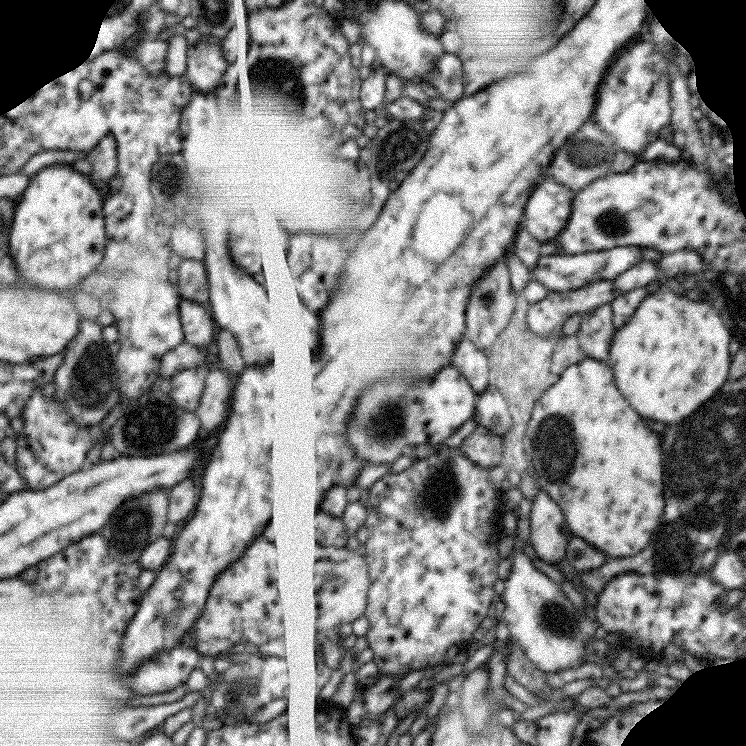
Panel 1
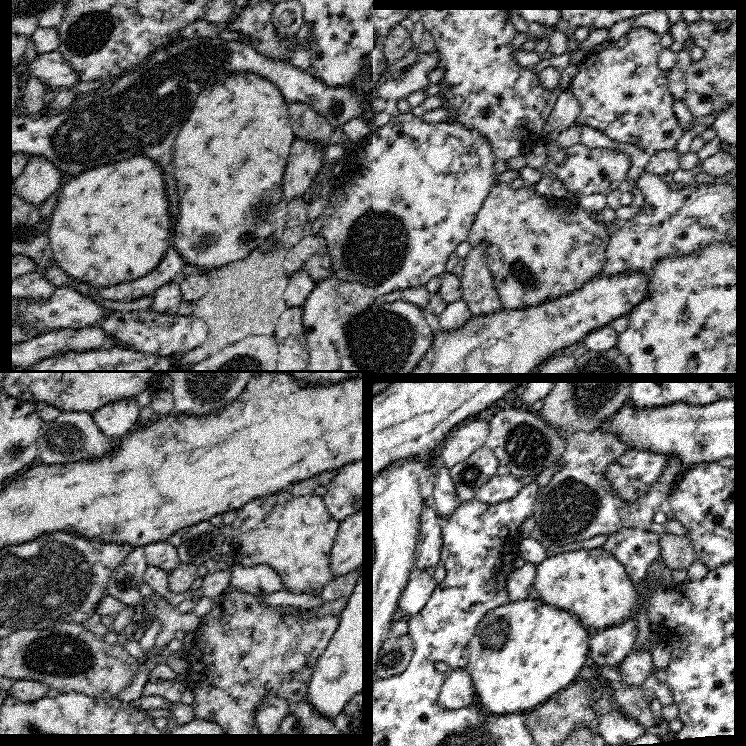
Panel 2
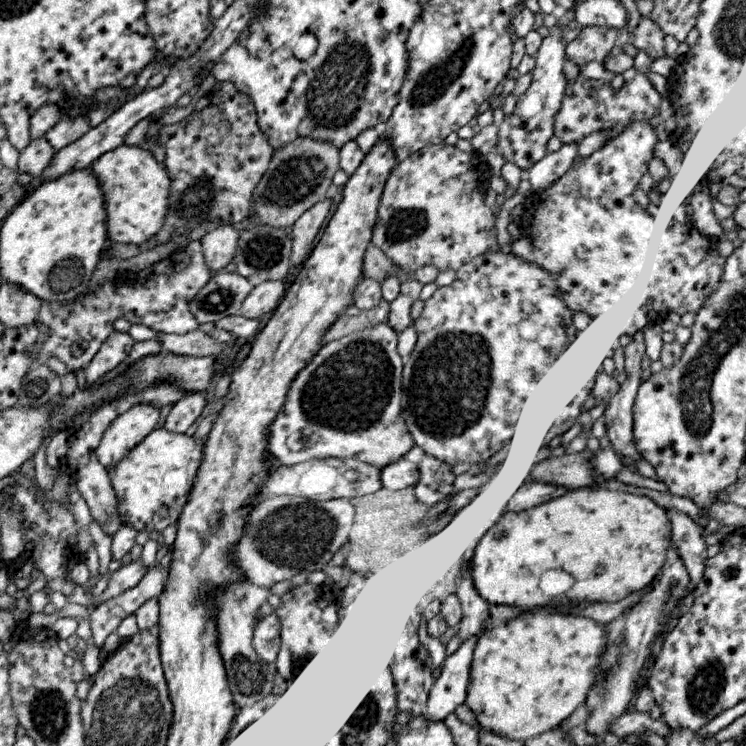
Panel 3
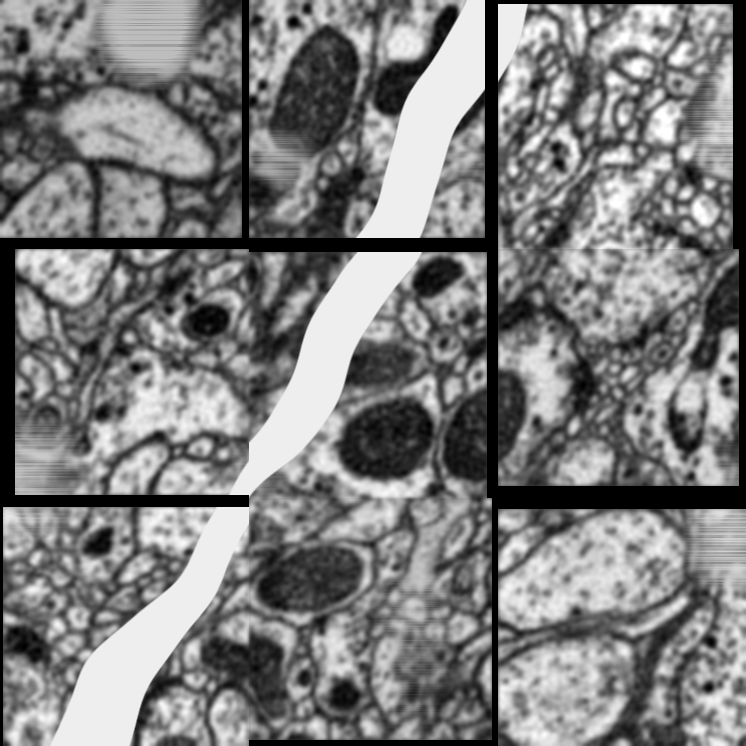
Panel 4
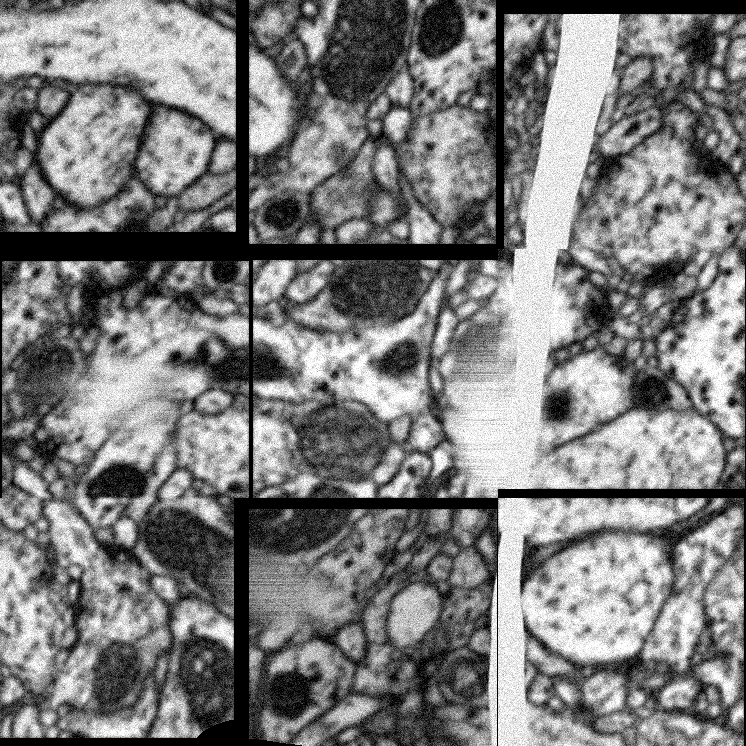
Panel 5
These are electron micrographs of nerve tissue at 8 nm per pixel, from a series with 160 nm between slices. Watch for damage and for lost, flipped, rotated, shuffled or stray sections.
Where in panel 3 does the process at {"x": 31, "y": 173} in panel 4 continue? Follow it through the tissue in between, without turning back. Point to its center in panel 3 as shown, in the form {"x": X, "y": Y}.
{"x": 33, "y": 160}

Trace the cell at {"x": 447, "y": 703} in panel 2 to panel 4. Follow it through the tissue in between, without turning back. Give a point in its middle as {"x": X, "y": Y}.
{"x": 31, "y": 319}

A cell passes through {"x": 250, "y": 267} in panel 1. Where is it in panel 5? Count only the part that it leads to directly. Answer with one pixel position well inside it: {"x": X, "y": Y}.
{"x": 116, "y": 495}

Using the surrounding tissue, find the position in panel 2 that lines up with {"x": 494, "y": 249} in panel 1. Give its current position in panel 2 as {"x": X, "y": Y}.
{"x": 179, "y": 405}

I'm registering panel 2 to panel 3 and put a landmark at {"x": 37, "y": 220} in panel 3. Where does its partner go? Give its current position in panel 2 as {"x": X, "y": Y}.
{"x": 557, "y": 659}

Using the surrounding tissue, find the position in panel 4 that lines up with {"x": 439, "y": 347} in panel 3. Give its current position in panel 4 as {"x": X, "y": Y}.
{"x": 479, "y": 398}

